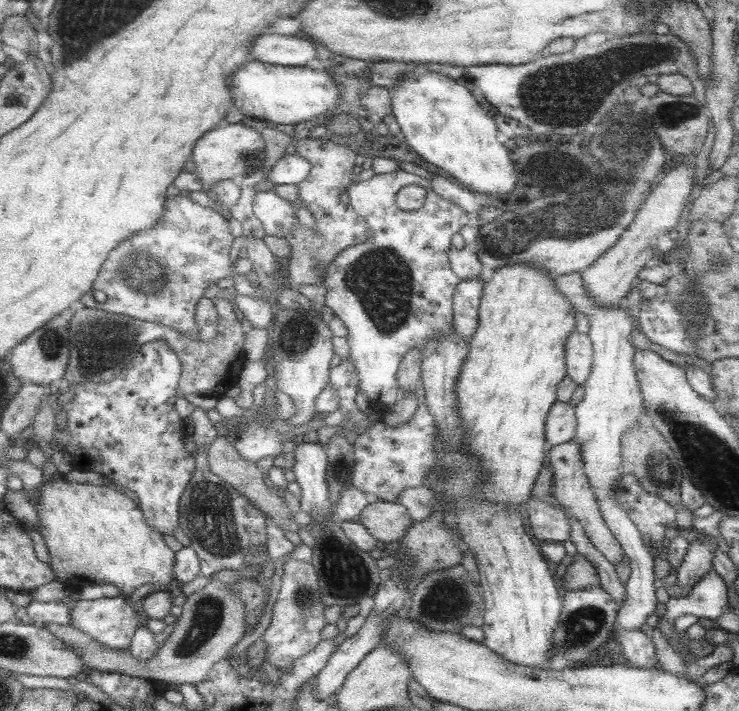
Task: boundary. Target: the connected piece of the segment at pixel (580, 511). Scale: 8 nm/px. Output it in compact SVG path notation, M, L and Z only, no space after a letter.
M569 442L569 444L559 444L559 446L551 446L549 448L549 464L553 464L553 478L555 478L555 498L563 504L563 508L573 516L579 518L579 522L585 526L589 538L593 540L593 544L603 552L603 556L611 562L611 564L619 564L625 554L621 550L621 544L615 540L615 536L609 530L609 524L603 518L601 512L601 504L597 500L595 488L589 484L587 478L587 468L585 468L585 460L583 460L583 450L577 442Z

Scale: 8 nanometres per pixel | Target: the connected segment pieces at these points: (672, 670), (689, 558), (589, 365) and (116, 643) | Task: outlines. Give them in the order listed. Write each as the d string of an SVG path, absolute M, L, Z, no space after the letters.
M643 624L643 626L639 628L639 632L643 632L647 638L651 638L653 648L655 648L655 660L657 660L659 670L663 670L663 672L667 672L667 674L673 674L673 676L677 676L677 678L689 680L687 674L685 674L685 662L681 660L681 654L675 652L675 650L667 644L667 640L665 640L665 636L659 632L659 628L651 628L651 626Z
M699 538L693 544L689 544L683 562L677 566L677 584L681 588L693 588L703 574L711 570L711 558L713 558L713 548L709 540Z
M573 332L567 350L569 378L573 378L579 386L585 386L589 376L593 374L593 364L595 364L595 348L589 334Z
M127 596L119 598L101 598L101 600L79 600L73 608L73 626L83 630L87 636L105 644L113 650L131 650L133 638L141 628L141 616L131 608Z

